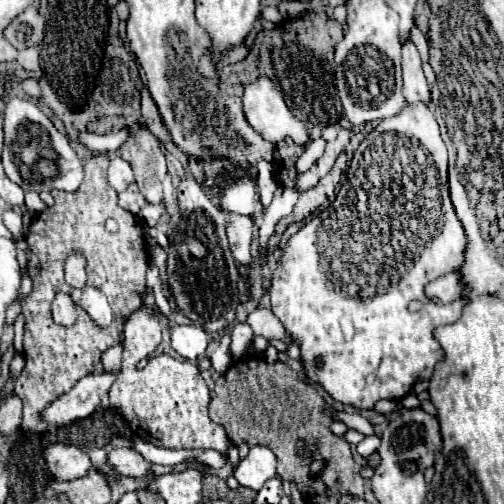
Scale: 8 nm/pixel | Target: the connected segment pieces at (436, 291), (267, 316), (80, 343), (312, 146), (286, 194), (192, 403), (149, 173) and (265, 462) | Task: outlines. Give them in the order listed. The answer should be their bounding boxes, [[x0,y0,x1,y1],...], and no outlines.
[[425,272,463,304],[245,308,291,340],[15,156,147,432],[297,138,325,174],[257,188,299,250],[109,354,227,456],[119,128,167,204],[233,446,277,490]]

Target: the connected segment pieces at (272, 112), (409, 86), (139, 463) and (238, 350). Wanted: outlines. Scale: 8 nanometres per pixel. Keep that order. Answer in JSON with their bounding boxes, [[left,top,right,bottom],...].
[[243,76,297,144],[403,38,429,102],[109,448,149,478],[229,324,251,360]]

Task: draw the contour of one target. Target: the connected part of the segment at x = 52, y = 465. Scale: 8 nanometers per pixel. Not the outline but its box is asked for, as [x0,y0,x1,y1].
[44,444,93,480]

